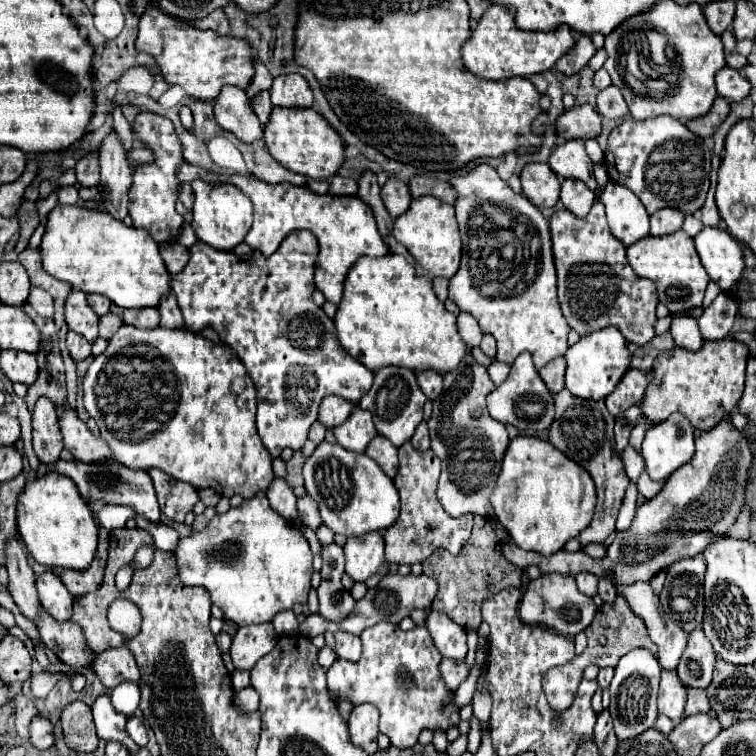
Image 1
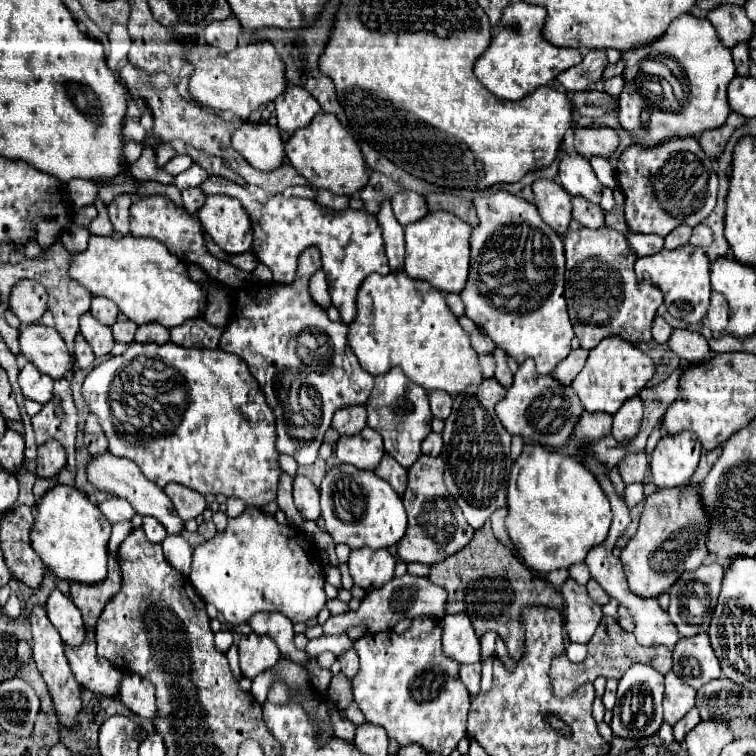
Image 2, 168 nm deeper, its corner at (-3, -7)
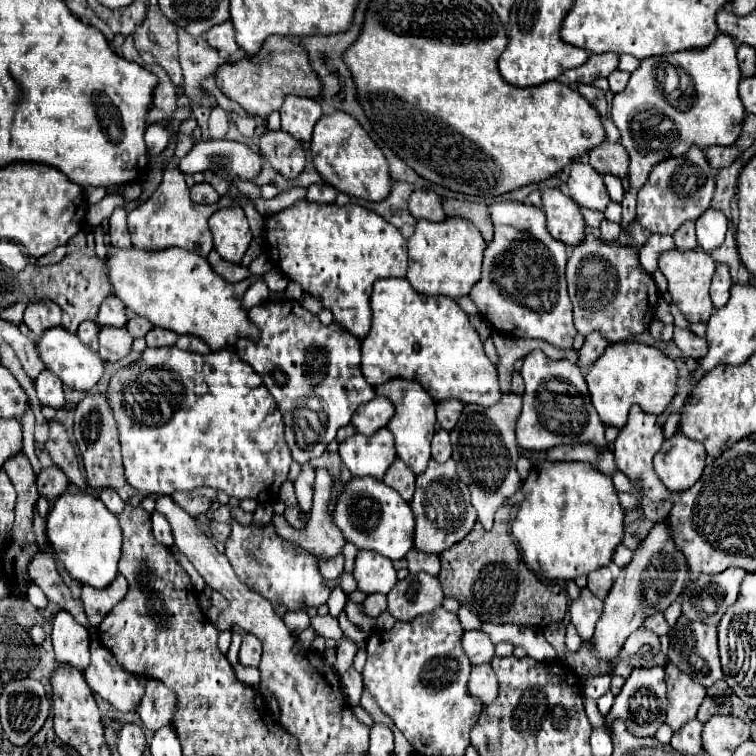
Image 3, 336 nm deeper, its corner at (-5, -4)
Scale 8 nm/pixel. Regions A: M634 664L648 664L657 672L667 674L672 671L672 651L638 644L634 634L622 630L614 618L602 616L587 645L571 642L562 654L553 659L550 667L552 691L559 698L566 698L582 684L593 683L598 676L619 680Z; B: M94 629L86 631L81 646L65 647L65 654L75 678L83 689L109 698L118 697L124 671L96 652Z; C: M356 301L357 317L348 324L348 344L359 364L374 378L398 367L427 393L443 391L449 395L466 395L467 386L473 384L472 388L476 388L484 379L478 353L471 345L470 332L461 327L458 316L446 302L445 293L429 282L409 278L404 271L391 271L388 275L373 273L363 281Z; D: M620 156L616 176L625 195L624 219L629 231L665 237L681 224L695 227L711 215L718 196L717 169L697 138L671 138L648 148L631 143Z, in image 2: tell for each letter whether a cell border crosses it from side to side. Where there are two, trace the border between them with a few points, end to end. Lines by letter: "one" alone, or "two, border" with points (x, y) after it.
A: two, border (587, 645), (585, 656), (578, 662), (572, 661), (564, 650)
B: one
C: one
D: one

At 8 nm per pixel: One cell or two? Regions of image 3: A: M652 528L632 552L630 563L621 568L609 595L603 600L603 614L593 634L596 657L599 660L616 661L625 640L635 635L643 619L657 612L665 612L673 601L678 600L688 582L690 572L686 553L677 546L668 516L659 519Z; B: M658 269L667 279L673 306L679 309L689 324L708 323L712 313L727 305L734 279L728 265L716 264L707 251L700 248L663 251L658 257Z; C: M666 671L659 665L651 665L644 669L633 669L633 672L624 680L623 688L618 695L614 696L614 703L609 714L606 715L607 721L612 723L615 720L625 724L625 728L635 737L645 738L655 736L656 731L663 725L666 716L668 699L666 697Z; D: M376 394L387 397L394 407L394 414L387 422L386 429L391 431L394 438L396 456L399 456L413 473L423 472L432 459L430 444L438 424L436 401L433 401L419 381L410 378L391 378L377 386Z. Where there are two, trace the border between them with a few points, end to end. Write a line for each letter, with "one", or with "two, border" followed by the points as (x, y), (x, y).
A: one
B: two, border (716, 264), (709, 285), (709, 297), (714, 311)
C: one
D: one

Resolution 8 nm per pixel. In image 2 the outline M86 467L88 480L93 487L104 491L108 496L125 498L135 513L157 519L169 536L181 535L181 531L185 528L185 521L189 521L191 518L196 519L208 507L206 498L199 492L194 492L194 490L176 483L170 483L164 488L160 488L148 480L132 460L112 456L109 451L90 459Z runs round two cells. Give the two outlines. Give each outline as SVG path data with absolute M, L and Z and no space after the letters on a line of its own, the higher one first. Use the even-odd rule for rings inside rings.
M108 451L90 459L86 467L88 480L93 487L96 487L99 491L104 491L108 496L125 498L131 504L135 513L139 513L143 517L149 516L157 519L158 523L162 524L162 528L167 531L167 535L181 535L181 531L185 528L185 521L177 515L171 499L165 494L163 488L144 476L132 460L112 456Z
M170 483L164 486L163 491L171 499L177 515L183 519L183 521L189 521L196 519L203 511L208 507L206 504L206 498L194 492L194 490L187 487L183 487L182 484Z

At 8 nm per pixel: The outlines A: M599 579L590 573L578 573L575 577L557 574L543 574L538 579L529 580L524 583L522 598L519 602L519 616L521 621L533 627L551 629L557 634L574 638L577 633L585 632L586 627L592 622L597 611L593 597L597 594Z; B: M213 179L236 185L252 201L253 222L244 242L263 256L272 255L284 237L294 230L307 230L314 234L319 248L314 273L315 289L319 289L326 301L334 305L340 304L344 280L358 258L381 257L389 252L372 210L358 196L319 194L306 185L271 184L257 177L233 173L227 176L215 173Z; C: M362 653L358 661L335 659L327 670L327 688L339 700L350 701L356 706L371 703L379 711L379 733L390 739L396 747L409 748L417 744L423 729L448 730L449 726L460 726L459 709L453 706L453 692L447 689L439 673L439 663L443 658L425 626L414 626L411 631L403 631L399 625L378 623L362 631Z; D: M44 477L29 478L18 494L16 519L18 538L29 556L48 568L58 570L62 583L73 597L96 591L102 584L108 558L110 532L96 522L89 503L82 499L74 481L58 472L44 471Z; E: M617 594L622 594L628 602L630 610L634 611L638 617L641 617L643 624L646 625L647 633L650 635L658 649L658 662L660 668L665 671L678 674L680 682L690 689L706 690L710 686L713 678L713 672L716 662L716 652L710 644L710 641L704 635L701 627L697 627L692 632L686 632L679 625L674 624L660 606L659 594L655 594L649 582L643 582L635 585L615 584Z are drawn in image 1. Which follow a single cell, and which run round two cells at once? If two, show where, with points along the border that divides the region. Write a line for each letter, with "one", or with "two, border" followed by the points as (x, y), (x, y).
A: two, border (575, 578), (576, 587), (591, 598)
B: one
C: one
D: two, border (99, 526), (95, 552), (90, 564), (82, 569), (65, 567), (57, 569)
E: two, border (689, 632), (685, 649), (678, 661), (676, 671)

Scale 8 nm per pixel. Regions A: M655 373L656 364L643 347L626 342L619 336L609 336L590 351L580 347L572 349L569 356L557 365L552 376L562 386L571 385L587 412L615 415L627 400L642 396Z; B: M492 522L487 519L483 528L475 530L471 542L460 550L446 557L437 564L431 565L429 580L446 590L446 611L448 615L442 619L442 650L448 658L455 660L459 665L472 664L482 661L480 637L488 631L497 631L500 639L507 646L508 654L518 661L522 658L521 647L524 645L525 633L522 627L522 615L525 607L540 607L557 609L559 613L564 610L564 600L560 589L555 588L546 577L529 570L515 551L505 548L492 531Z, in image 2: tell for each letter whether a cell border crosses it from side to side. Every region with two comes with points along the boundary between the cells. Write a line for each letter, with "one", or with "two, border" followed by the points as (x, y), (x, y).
A: two, border (589, 351), (586, 360), (571, 384)
B: two, border (448, 614), (454, 614), (459, 611), (463, 612), (470, 619), (470, 623), (479, 637)

